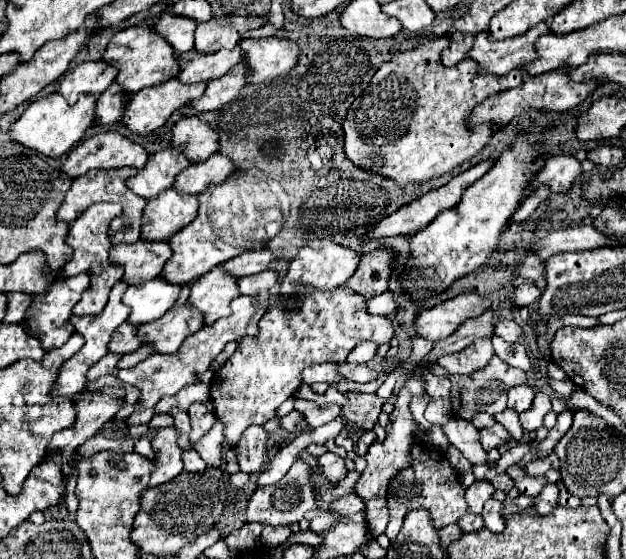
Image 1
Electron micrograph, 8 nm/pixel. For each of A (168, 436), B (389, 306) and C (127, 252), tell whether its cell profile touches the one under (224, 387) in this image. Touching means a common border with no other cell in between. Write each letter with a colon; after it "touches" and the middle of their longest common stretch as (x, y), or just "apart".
A: apart
B: touches (376, 313)
C: apart

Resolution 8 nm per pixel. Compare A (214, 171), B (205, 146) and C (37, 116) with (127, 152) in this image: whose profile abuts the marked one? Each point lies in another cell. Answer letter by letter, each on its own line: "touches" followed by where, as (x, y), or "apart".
A: apart
B: apart
C: touches (73, 147)

